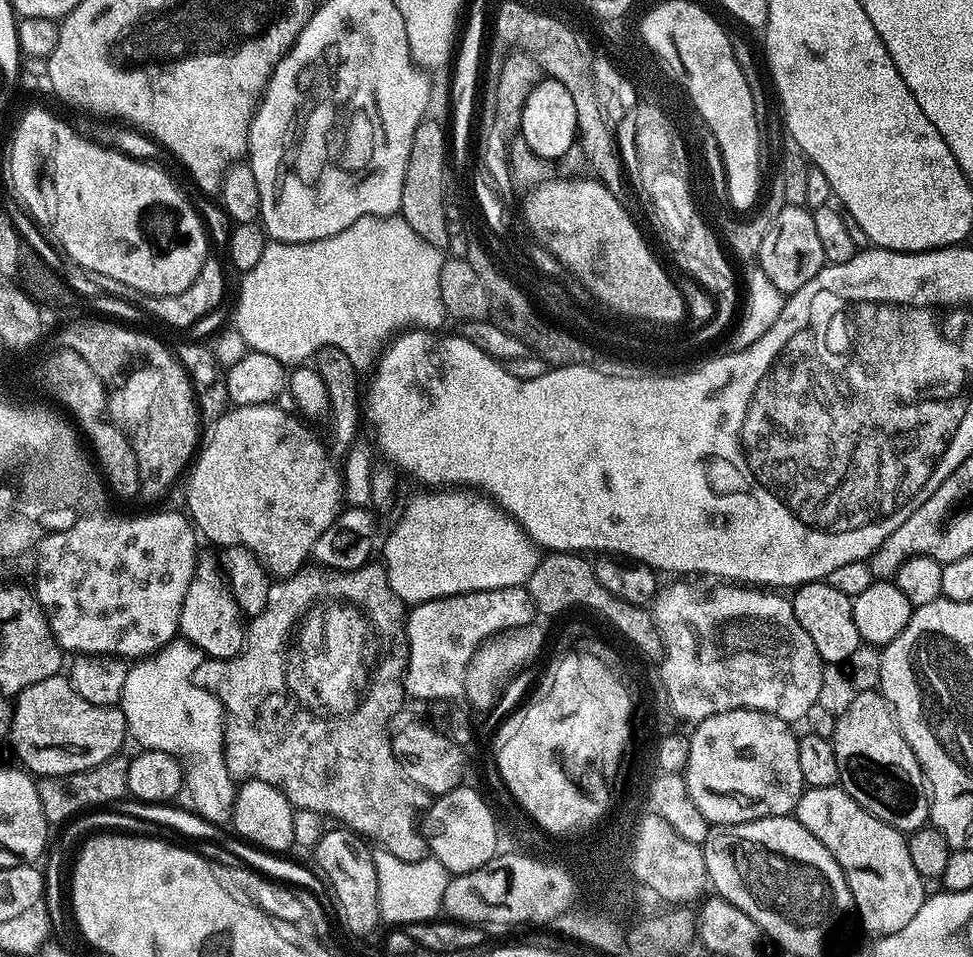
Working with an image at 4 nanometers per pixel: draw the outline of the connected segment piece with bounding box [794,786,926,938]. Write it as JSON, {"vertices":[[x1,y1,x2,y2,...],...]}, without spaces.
{"vertices":[[839,786,805,787,794,815,826,850,830,850,834,862,838,862,850,886,855,919,860,919,861,926,872,938,898,934,898,930,918,914,926,899,926,881,914,870,905,833,874,818,874,814,858,806]]}

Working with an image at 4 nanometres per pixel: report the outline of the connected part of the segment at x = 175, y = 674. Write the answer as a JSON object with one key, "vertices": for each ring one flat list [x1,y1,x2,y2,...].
{"vertices":[[177,638,171,640,170,643,165,648,160,648,157,652,152,653,150,656,145,656,143,658,137,659,135,663,131,665,126,674,126,687,122,690,122,698,118,705,120,713,124,716,124,721,128,727,128,736,131,739,136,739,140,743,139,747,141,749,147,750,149,752,165,752,171,756,175,756,181,764,184,765,184,788,187,789,188,796,192,799,191,807,194,809,196,815,203,818,203,820,209,820,212,824,217,826,227,825,232,818,232,803,236,797,237,785,234,783,233,777,228,774,228,767,226,766,226,758,224,757,224,707,222,702,216,696,211,694,205,694,204,690,197,687,195,683,192,682,194,678,194,670,198,670,202,659,202,653,197,650,188,640,183,638]]}

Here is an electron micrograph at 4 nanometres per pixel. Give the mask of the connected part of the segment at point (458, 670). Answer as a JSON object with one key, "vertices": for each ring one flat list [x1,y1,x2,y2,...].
{"vertices":[[527,587,499,588,444,596,441,600,427,600,407,613,408,668,404,671,404,691,416,700,456,702,465,695,464,675,468,673,470,658,494,634,518,626,526,626,537,619,538,613]]}

